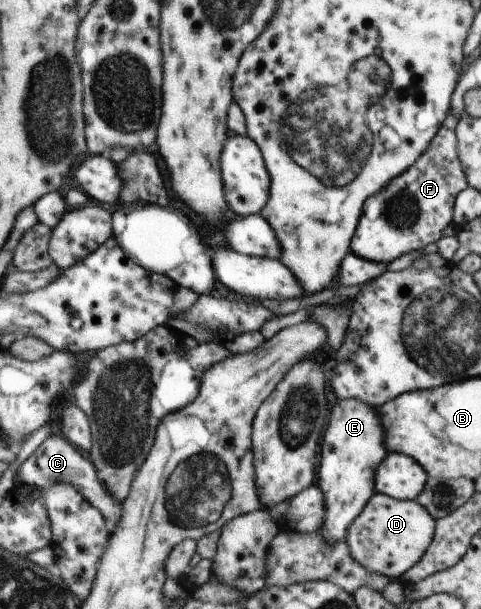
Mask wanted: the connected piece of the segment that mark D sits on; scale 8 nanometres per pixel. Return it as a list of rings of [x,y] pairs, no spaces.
[[[375,493],[354,519],[343,541],[351,557],[359,565],[395,581],[421,561],[434,537],[435,528],[436,519],[422,504],[415,500],[396,500],[391,496]]]

